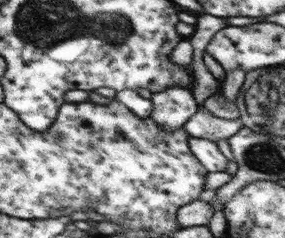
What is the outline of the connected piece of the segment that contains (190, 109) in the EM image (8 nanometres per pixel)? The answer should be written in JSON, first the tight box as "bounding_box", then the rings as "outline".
{"bounding_box":[150,86,199,132],"outline":[[[171,86],[162,92],[153,93],[151,101],[153,107],[150,117],[166,132],[183,128],[199,109],[192,89],[188,87]]]}

